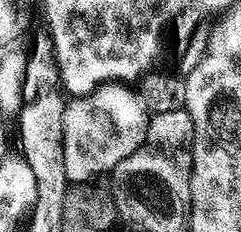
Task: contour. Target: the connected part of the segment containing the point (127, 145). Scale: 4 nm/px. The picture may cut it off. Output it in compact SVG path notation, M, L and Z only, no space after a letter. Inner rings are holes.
M108 82L86 96L71 98L65 104L62 119L67 170L90 175L113 172L120 161L131 156L145 141L149 118L146 106L135 90L121 82Z

